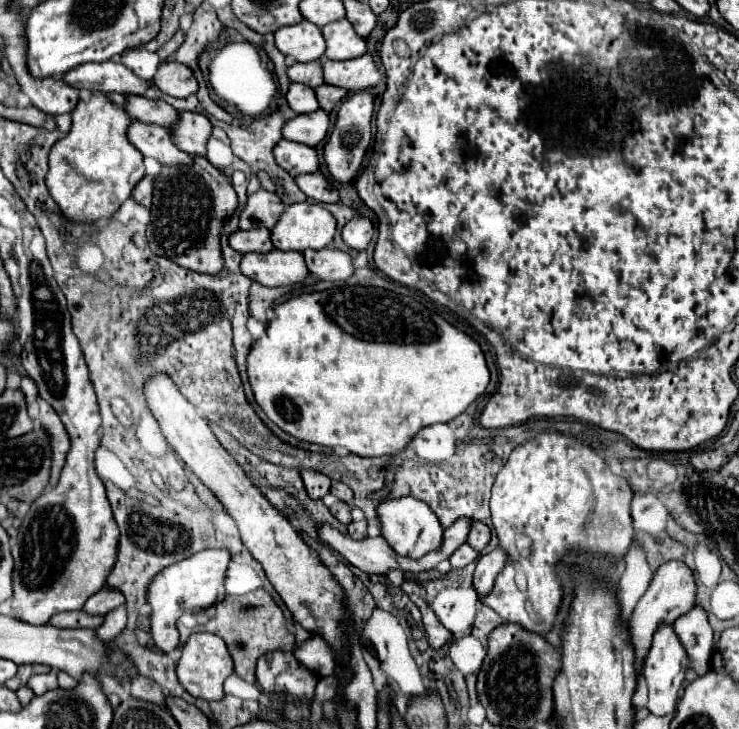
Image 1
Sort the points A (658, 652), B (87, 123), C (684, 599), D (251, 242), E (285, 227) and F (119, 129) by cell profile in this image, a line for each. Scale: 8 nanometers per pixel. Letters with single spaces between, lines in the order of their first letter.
A
B F
C
D
E

